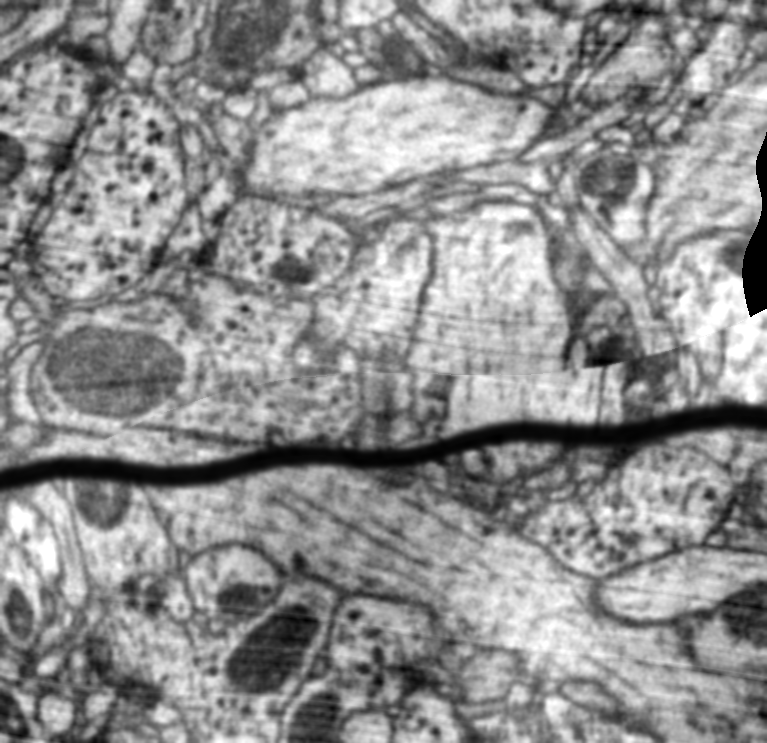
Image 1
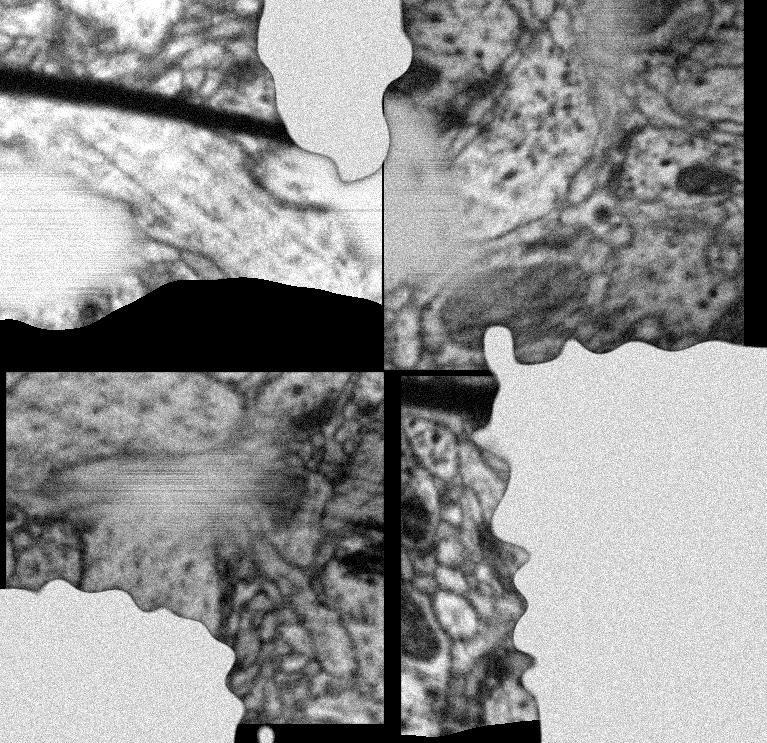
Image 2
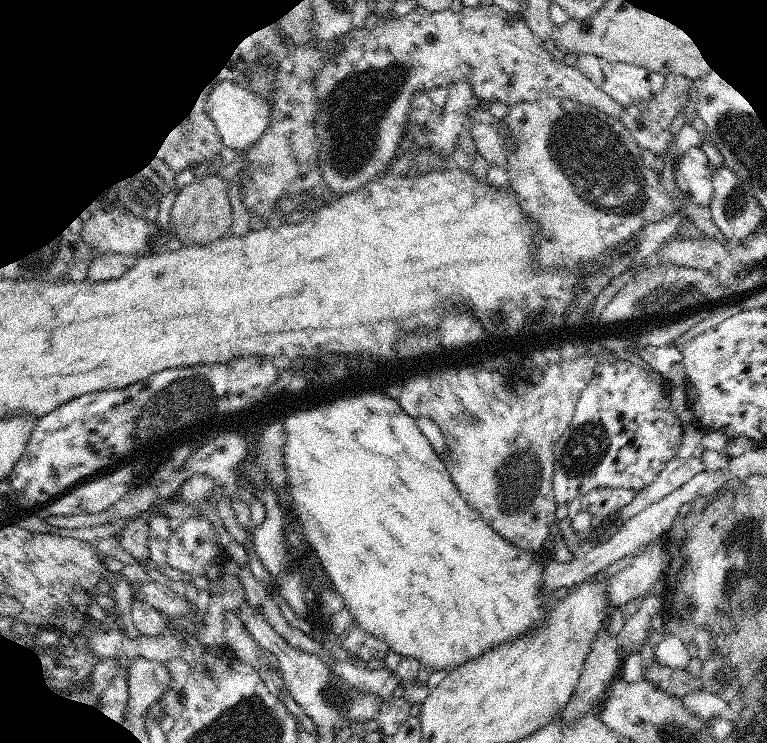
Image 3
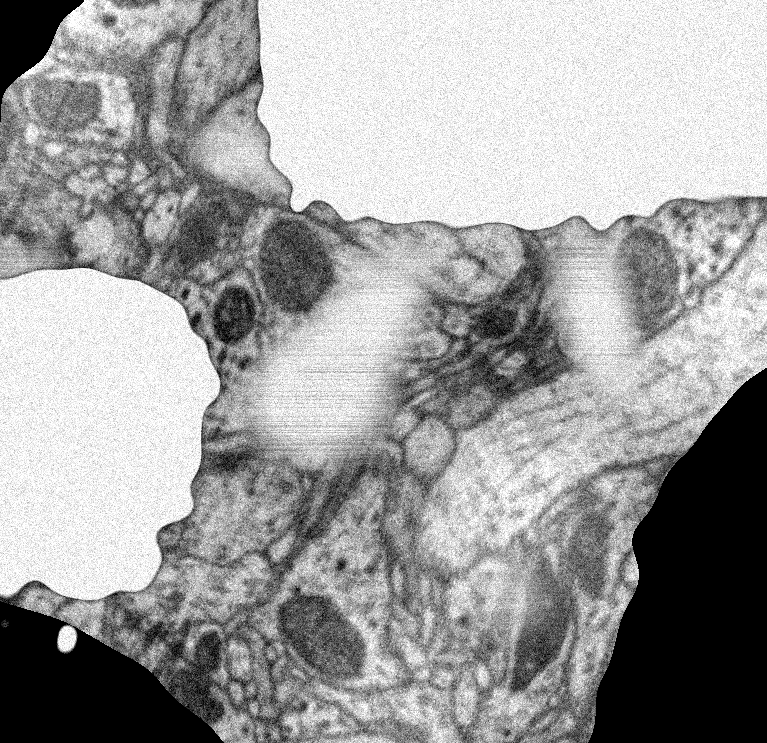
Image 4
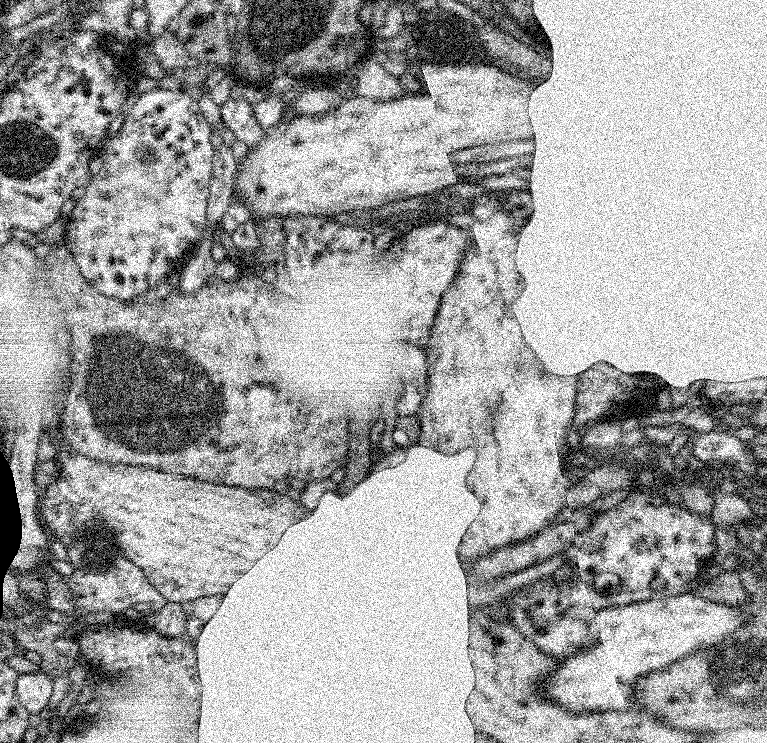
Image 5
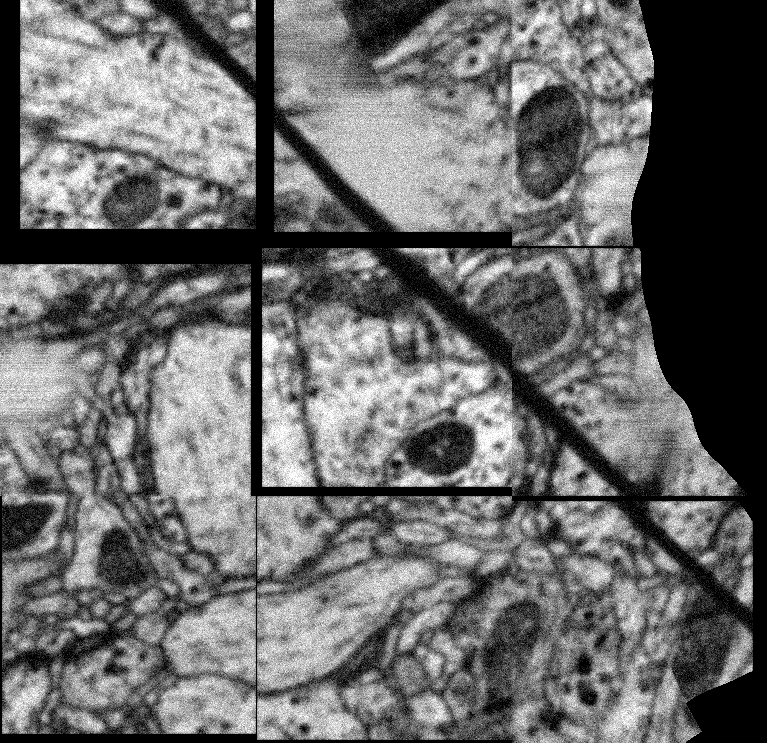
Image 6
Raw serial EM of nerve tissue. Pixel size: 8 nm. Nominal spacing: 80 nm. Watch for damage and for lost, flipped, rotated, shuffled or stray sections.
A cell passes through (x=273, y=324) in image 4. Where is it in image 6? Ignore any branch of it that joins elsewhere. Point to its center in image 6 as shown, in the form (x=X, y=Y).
(x=358, y=401)

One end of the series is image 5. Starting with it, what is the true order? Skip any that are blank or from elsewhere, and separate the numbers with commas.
5, 1, 2, 6, 3, 4

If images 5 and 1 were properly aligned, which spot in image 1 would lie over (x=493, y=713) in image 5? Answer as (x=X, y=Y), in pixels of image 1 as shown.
(x=530, y=629)

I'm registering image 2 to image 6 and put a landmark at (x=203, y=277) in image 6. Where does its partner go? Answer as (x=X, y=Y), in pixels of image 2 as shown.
(x=123, y=68)

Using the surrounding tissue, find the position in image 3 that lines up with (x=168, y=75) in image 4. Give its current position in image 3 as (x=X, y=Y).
(x=573, y=710)

